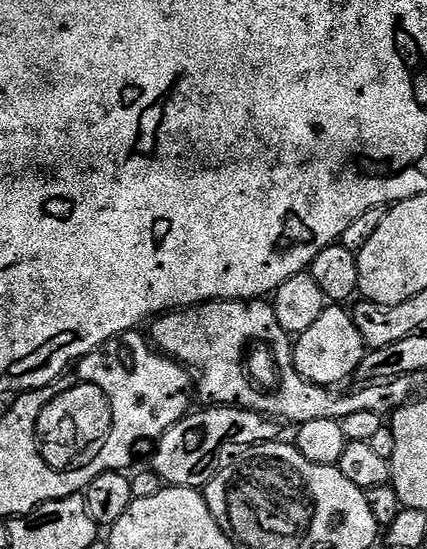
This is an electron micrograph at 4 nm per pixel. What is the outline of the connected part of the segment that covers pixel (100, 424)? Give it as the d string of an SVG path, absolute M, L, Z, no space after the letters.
M84 381L64 389L43 408L36 423L36 445L40 456L52 469L67 471L76 458L81 459L99 445L112 425L112 407L102 388Z

